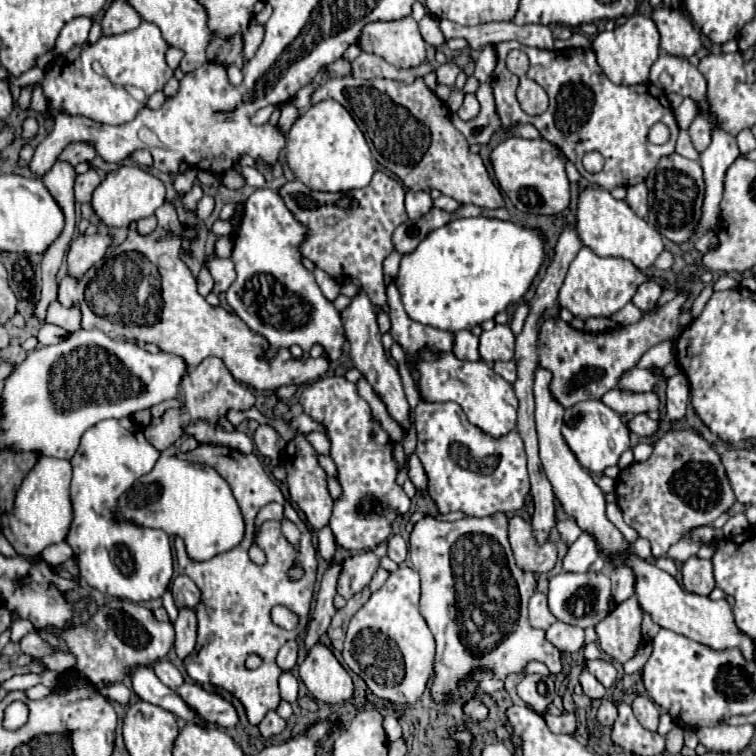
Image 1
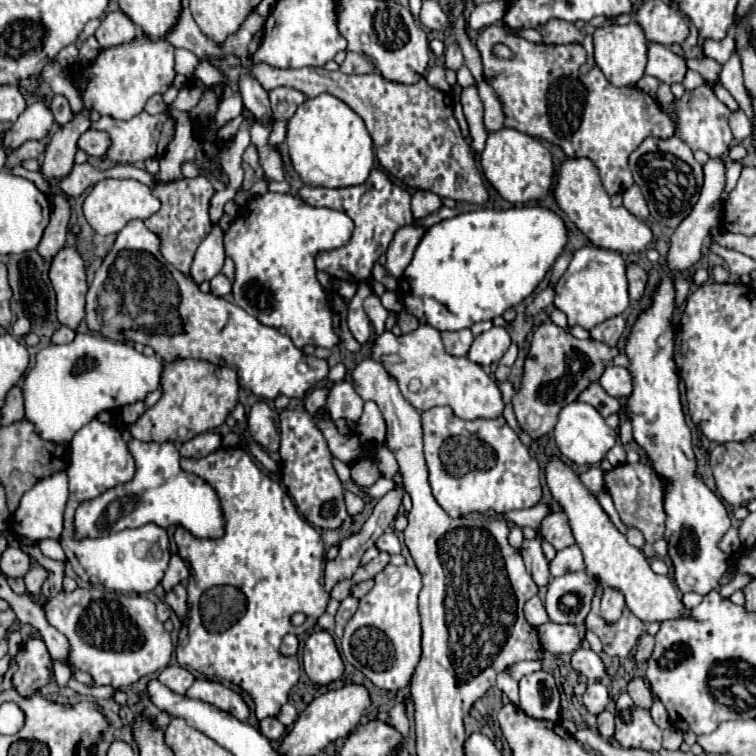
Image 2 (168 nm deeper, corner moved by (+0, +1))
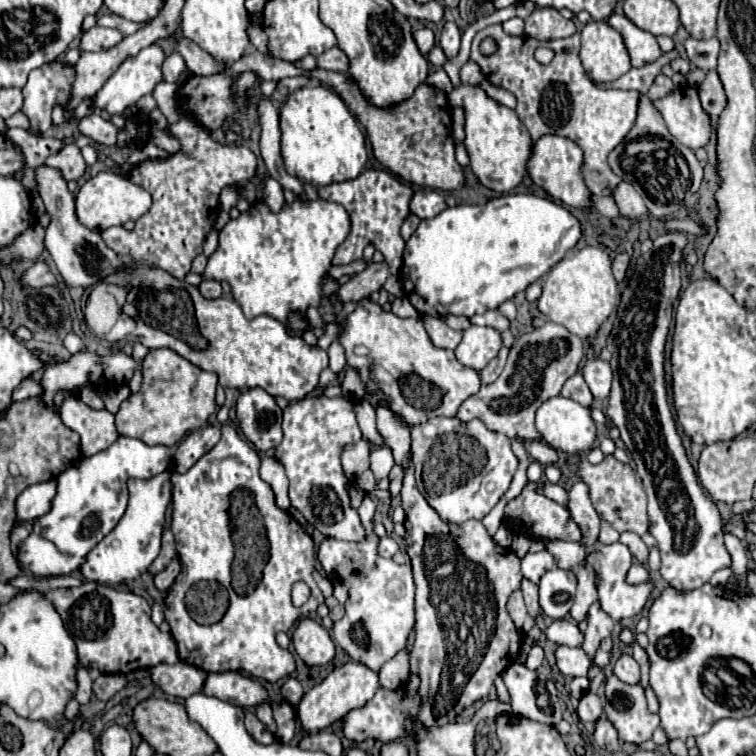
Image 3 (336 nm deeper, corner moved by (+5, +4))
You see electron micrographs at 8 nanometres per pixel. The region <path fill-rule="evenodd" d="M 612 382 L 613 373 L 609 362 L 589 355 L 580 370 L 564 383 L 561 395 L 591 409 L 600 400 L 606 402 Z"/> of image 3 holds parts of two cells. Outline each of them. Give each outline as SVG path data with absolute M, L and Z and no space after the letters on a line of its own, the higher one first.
M592 355L586 356L582 367L580 367L587 387L590 388L596 403L606 399L610 395L613 382L612 368L609 362L602 359L595 359Z
M576 371L562 387L561 395L565 398L575 400L578 404L591 409L596 404L590 388L587 387L582 371Z

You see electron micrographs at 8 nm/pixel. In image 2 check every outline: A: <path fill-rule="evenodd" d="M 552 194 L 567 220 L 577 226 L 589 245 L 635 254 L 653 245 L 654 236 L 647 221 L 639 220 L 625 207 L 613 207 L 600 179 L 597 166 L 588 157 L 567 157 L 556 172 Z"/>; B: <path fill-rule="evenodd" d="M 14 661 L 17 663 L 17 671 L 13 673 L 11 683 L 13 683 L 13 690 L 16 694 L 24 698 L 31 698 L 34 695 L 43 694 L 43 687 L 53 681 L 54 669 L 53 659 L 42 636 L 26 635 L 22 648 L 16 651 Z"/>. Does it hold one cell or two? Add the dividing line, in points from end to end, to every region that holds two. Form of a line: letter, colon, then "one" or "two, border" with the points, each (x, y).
A: one
B: one

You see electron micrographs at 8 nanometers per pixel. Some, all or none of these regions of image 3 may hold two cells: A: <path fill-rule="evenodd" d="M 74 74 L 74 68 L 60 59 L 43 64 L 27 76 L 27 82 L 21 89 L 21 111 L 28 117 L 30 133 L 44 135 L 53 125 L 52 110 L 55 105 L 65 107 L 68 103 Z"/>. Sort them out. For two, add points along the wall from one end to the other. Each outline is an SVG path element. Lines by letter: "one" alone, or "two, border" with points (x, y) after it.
A: one

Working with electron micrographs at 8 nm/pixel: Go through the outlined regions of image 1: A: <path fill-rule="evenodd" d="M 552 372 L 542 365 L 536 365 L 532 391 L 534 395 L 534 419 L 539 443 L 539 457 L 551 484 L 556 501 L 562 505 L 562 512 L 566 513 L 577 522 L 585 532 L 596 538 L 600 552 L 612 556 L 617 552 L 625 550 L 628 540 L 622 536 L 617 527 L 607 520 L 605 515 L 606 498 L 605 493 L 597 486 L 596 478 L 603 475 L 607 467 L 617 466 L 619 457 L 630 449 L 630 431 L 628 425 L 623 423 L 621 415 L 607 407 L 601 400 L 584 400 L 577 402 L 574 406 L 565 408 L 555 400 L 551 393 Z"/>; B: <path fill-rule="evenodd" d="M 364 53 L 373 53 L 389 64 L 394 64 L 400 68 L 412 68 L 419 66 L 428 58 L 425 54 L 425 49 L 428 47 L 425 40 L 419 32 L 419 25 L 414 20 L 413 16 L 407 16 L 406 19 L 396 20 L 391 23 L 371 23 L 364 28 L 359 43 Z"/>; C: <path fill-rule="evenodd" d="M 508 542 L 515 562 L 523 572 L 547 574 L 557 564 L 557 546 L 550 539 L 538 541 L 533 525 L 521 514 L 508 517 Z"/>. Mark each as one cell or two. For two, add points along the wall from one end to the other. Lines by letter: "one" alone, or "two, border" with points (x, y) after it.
A: two, border (566, 409), (563, 413), (561, 426), (562, 438), (576, 459), (595, 476)
B: one
C: one

